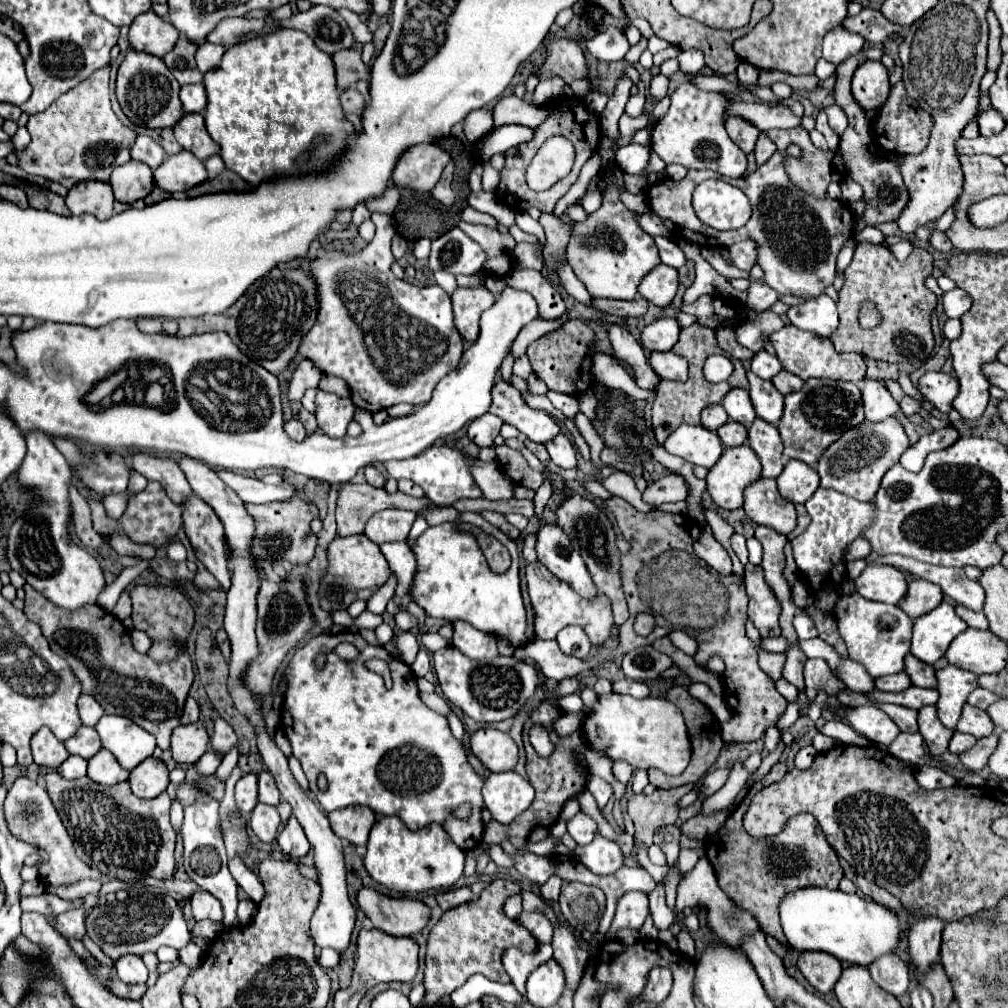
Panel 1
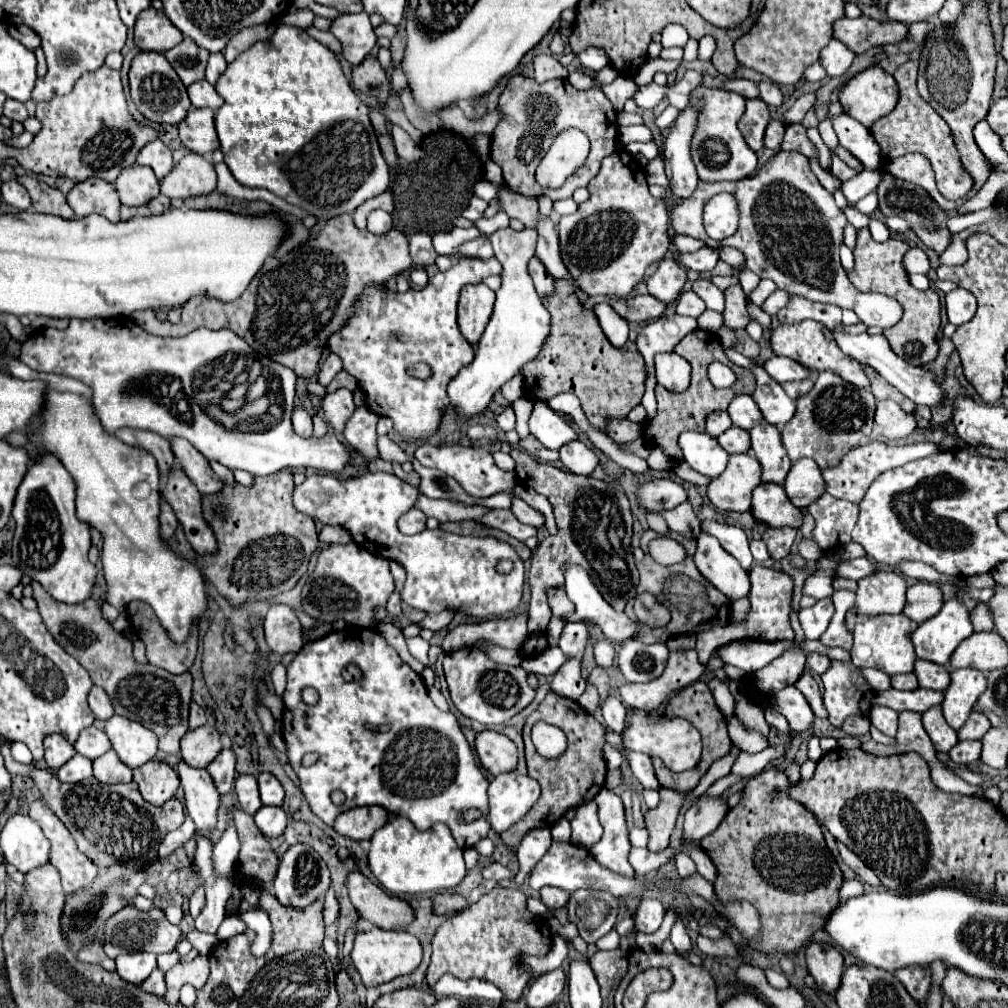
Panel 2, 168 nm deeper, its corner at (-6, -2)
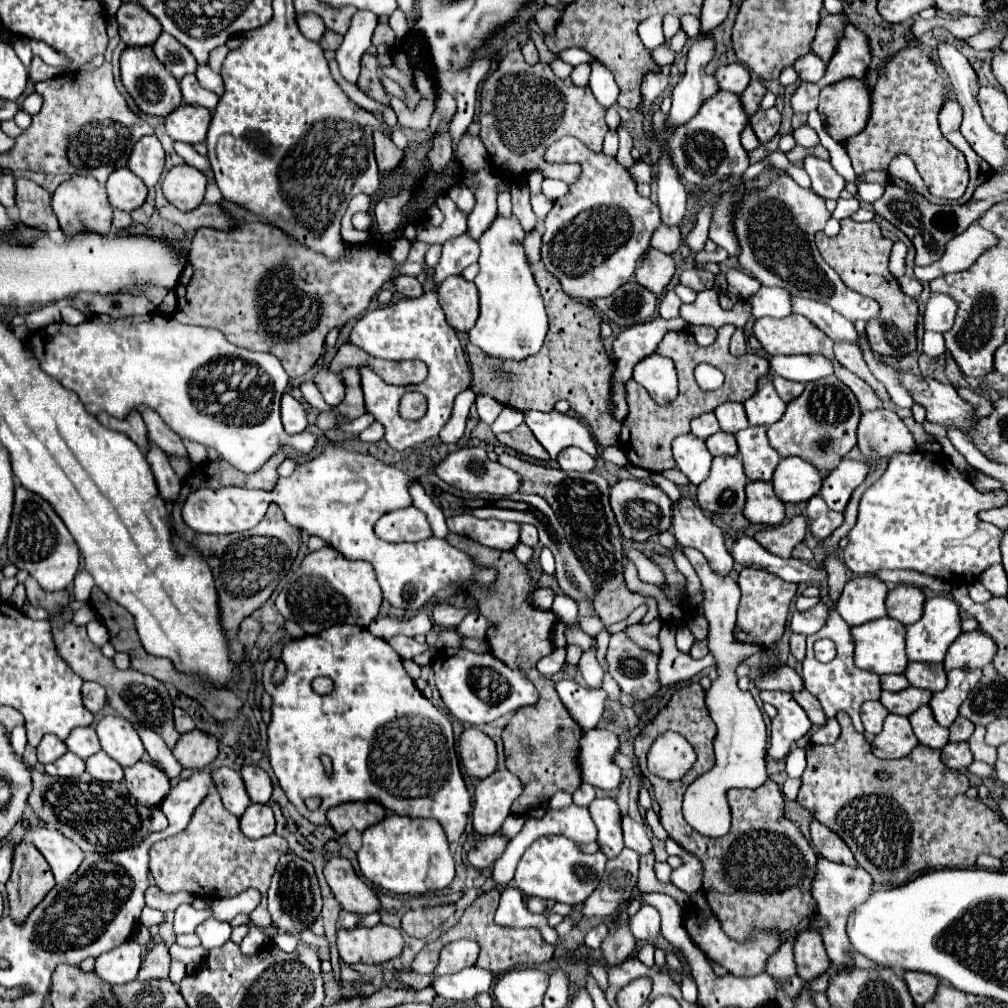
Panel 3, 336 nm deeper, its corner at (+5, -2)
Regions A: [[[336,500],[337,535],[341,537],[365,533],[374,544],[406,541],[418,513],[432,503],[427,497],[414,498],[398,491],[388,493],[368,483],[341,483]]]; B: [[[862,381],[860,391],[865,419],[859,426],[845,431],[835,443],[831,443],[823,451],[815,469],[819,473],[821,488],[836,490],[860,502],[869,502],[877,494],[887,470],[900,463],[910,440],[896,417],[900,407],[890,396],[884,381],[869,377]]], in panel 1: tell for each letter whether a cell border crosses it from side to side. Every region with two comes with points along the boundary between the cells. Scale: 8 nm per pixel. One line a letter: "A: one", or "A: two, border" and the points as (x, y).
A: two, border (417, 513), (404, 508), (381, 509), (366, 522), (363, 529), (364, 532)
B: two, border (895, 415), (890, 415), (878, 421), (865, 419)

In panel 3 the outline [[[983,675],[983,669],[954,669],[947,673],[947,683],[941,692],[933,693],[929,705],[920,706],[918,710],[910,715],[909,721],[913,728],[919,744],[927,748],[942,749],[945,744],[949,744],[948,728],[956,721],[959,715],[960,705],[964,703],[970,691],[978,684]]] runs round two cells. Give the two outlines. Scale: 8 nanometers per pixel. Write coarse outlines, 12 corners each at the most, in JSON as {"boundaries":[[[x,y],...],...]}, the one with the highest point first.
{"boundaries":[[[954,669],[929,702],[937,725],[950,728],[983,669]],[[929,705],[909,721],[919,744],[942,749],[948,728],[937,725]]]}

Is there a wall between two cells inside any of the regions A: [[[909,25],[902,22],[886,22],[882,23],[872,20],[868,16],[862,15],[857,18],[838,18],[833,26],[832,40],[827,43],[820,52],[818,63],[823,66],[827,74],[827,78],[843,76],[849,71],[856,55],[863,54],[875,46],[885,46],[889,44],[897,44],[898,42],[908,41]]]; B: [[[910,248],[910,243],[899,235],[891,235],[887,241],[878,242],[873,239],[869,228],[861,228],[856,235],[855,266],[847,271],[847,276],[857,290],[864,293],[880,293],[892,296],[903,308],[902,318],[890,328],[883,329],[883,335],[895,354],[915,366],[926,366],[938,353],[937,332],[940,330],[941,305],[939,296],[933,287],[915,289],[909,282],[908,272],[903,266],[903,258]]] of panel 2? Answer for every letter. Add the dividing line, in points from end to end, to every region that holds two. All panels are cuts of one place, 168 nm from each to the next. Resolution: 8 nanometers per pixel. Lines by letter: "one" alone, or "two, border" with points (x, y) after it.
A: two, border (832, 38), (834, 37), (844, 43), (855, 55)
B: one

